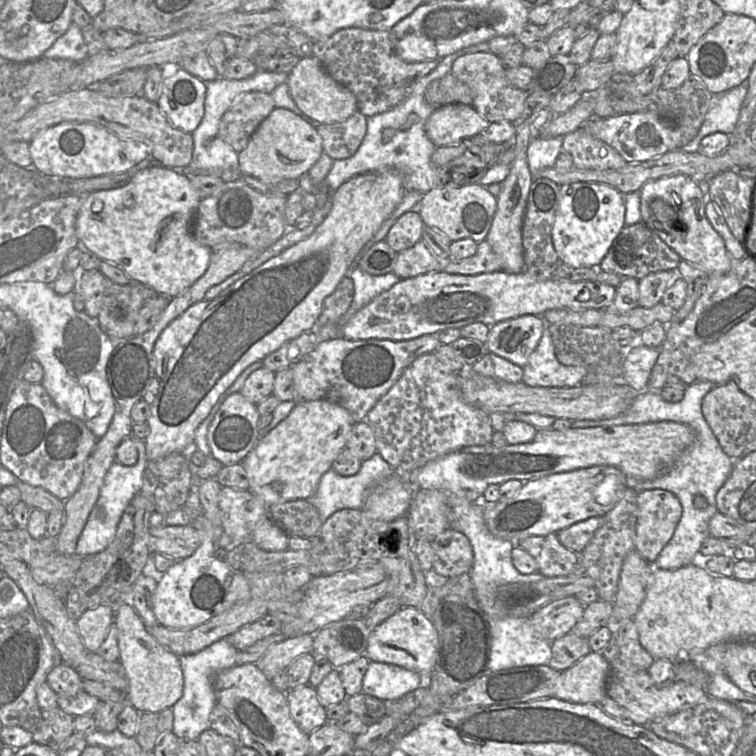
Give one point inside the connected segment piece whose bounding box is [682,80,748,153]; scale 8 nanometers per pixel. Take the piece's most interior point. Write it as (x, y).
(722, 116)

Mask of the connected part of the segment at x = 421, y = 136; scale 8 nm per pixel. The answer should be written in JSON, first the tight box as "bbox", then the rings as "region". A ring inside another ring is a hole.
{"bbox":[315,43,490,209],"region":[[[479,43],[465,47],[455,53],[442,58],[435,70],[427,76],[421,78],[412,89],[409,96],[394,108],[367,117],[366,135],[354,155],[347,159],[334,160],[332,167],[320,189],[315,195],[317,206],[321,209],[339,186],[342,186],[350,178],[367,173],[383,171],[387,169],[398,171],[403,177],[403,184],[406,190],[416,190],[425,194],[434,188],[440,188],[440,169],[431,162],[431,156],[437,148],[427,137],[425,123],[428,117],[435,110],[424,98],[424,93],[428,85],[437,79],[442,78],[451,72],[452,64],[459,58],[467,54],[490,52],[487,43]],[[385,129],[395,129],[396,133],[388,142],[383,141]]]}

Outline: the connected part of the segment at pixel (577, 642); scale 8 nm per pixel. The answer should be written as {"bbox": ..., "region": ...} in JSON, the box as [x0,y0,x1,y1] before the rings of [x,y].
{"bbox":[547,632,590,672],"region":[[[569,632],[551,642],[551,658],[547,665],[562,672],[590,652],[588,638]]]}

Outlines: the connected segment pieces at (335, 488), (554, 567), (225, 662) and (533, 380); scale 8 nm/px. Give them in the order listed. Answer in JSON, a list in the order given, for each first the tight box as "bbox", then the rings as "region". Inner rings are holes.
[{"bbox":[308,453,395,522],"region":[[[376,453],[370,459],[362,462],[359,471],[351,476],[342,476],[334,470],[326,471],[318,484],[314,495],[308,501],[318,510],[320,518],[325,522],[335,512],[342,509],[361,509],[368,492],[379,482],[393,475],[395,470],[383,457]]]},{"bbox":[515,532,579,577],"region":[[[555,532],[542,536],[530,536],[518,541],[515,545],[520,546],[535,558],[538,572],[544,577],[569,576],[579,561],[579,554],[563,546]]]},{"bbox":[171,638,237,740],"region":[[[222,638],[197,653],[179,657],[184,678],[183,695],[171,709],[174,717],[172,732],[180,740],[198,740],[202,731],[209,728],[209,716],[216,704],[214,678],[220,671],[236,665],[237,653],[227,638]]]},{"bbox":[522,323,587,388],"region":[[[545,323],[538,345],[523,367],[522,382],[533,387],[570,388],[579,385],[587,373],[584,366],[565,366],[556,359]]]}]

